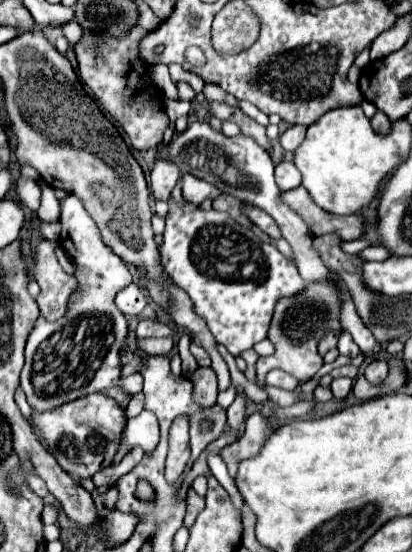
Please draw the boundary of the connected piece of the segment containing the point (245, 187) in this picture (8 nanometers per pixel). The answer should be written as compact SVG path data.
M194 121L188 125L184 133L180 133L170 145L168 145L168 159L176 161L178 169L182 173L196 175L212 185L216 185L222 193L234 195L242 201L248 201L266 213L274 217L274 221L282 229L282 237L290 243L294 257L296 257L296 267L302 275L304 281L324 281L324 279L336 279L340 281L326 265L322 265L320 255L312 249L312 233L308 233L308 225L292 213L282 201L280 201L280 189L274 181L274 163L270 159L270 153L264 151L252 137L246 135L236 135L236 137L226 137L218 131L214 131L206 121Z

